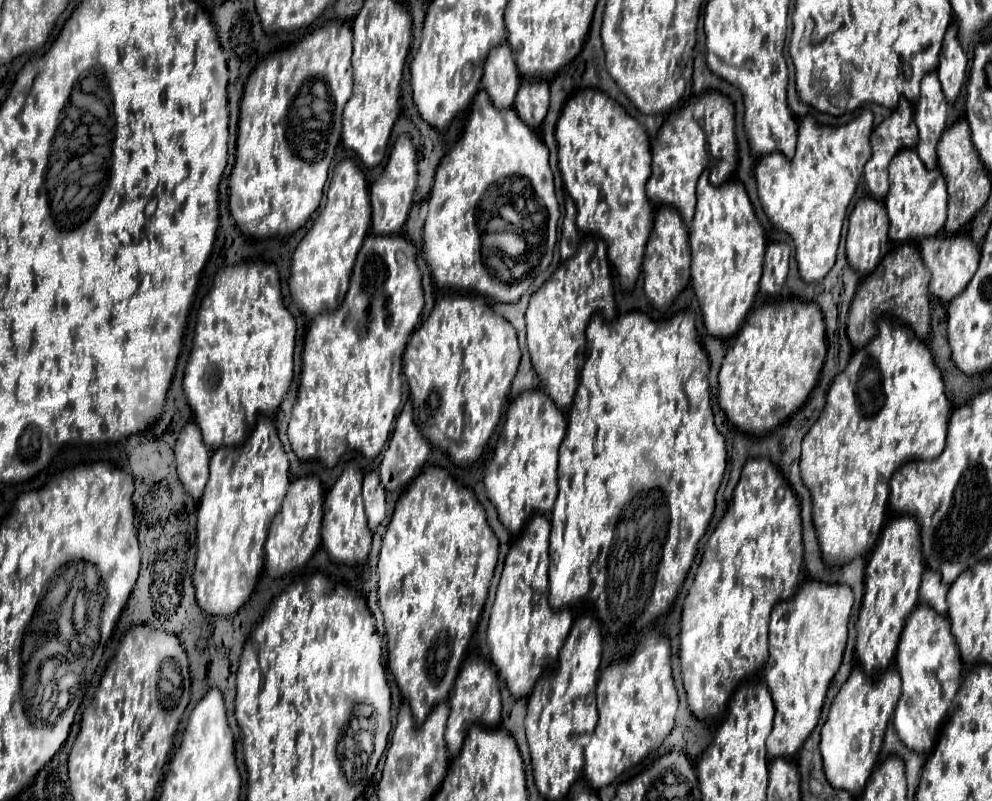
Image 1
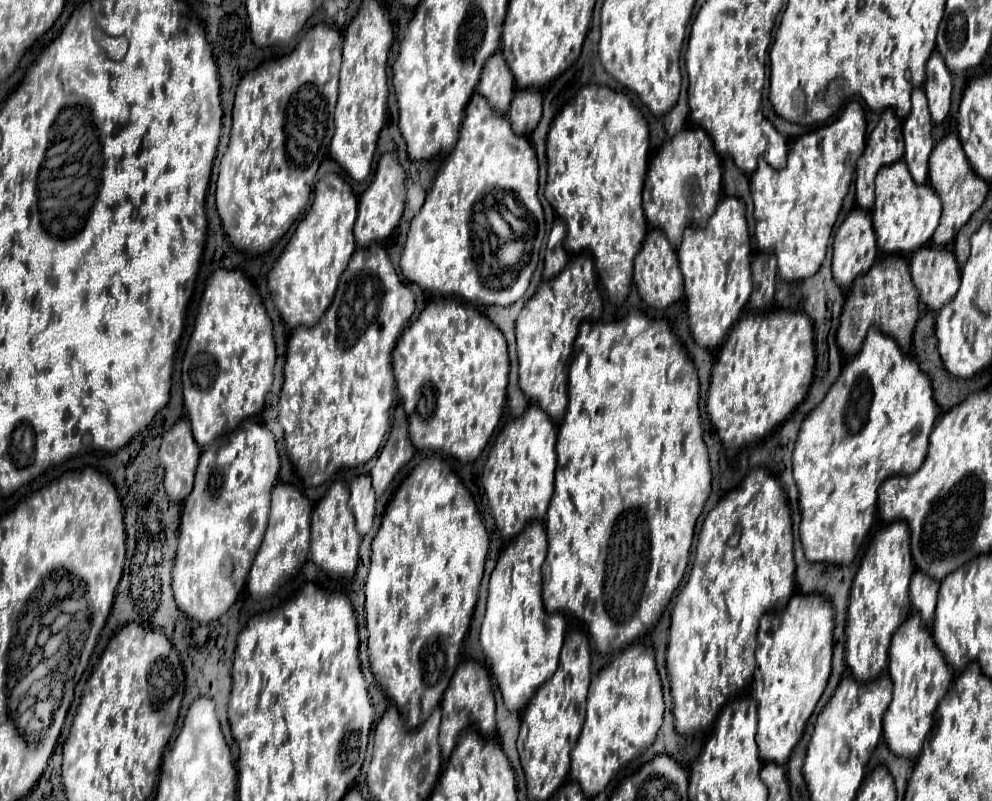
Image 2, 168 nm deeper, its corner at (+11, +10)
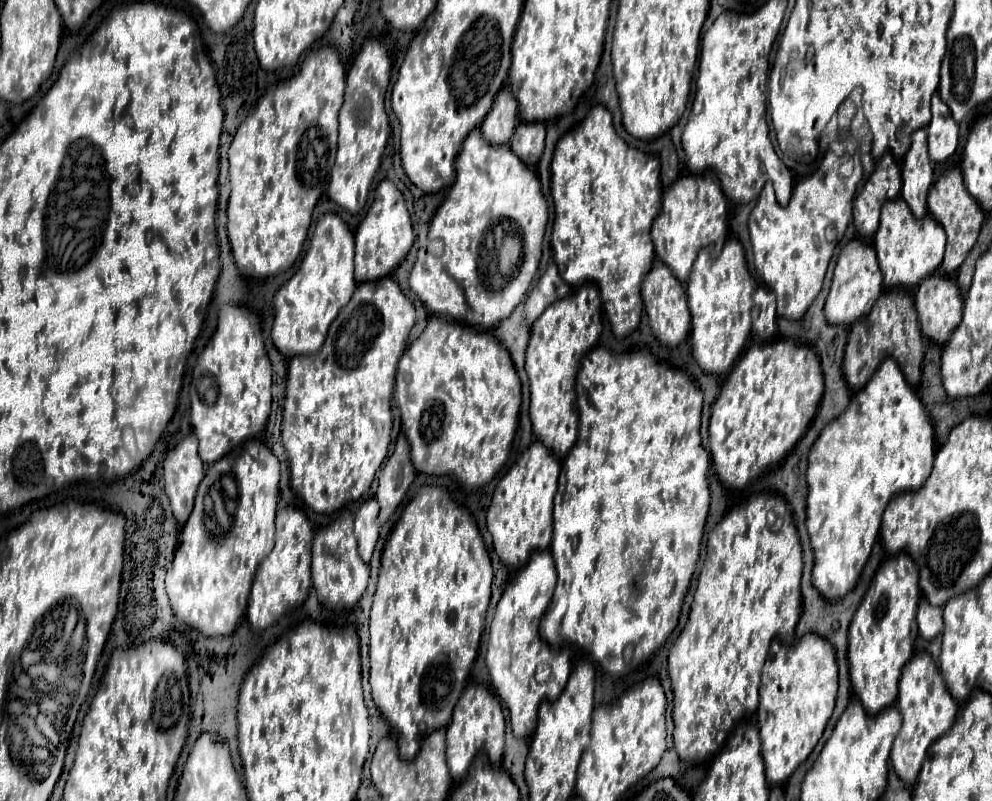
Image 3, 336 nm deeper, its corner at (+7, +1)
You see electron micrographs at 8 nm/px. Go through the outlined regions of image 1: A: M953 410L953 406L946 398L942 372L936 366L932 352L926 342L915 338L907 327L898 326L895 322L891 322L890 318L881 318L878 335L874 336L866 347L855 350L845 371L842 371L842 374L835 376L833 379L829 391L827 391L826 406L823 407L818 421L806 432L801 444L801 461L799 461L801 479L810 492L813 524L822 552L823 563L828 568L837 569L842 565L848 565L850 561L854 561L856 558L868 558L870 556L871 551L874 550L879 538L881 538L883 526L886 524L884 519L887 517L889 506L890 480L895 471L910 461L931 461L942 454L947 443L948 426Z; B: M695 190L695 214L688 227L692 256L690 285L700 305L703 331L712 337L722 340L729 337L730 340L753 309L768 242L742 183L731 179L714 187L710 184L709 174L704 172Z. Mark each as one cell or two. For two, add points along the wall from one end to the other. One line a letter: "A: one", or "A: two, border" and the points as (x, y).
A: one
B: one

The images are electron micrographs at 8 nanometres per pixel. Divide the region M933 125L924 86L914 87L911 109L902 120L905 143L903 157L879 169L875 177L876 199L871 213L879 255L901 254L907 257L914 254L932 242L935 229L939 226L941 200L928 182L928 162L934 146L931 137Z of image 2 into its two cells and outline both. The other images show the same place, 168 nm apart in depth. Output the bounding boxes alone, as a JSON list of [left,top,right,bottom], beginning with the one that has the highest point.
[[902,86,934,183],[871,160,942,257]]

